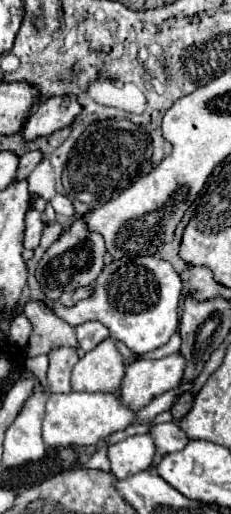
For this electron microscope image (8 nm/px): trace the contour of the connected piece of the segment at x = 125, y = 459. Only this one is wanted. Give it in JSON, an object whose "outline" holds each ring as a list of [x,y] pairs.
{"outline":[[[137,434],[129,436],[123,442],[117,442],[109,448],[111,472],[123,480],[141,470],[147,470],[153,464],[155,456],[155,442],[151,434]]]}

